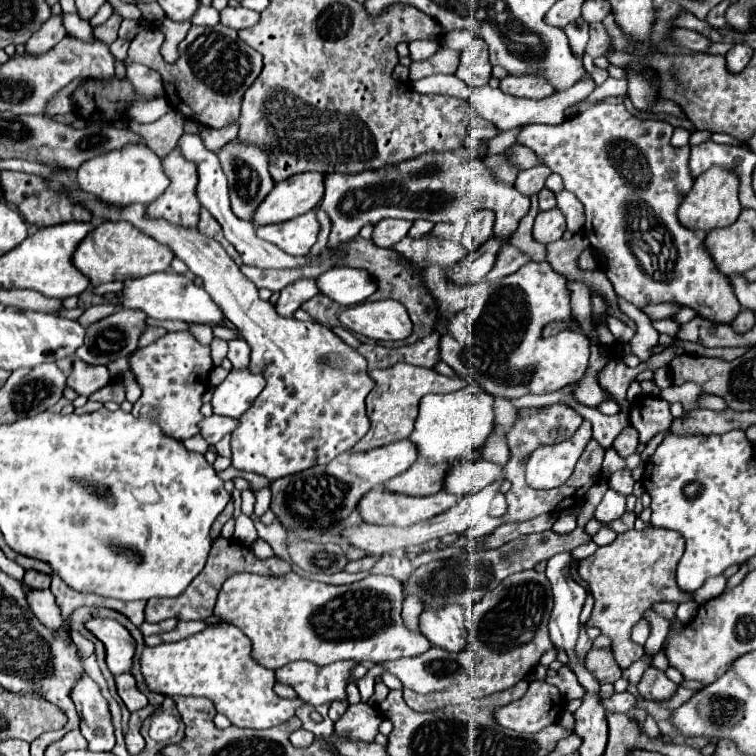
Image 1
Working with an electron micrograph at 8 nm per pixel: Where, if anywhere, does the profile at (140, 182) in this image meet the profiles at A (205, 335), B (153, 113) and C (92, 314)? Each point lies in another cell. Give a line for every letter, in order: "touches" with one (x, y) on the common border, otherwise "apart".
A: apart
B: apart
C: apart

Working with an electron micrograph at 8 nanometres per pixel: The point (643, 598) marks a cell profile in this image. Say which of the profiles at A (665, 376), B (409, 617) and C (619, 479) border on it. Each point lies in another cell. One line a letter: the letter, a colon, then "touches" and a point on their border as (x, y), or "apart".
A: apart
B: apart
C: apart

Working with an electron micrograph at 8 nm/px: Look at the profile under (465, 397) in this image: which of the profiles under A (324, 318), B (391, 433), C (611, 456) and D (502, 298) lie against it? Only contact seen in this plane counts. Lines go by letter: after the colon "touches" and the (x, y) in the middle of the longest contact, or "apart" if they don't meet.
A: apart
B: touches (427, 394)
C: apart
D: touches (482, 389)

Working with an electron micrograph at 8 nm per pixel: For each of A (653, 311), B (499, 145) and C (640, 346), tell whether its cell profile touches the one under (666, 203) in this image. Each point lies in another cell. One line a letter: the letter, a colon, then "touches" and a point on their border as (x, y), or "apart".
A: touches (660, 303)
B: touches (518, 135)
C: touches (629, 302)

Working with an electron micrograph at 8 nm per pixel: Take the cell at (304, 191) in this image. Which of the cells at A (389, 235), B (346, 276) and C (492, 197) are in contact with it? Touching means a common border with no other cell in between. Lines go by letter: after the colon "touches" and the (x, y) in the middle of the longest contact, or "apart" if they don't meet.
A: apart
B: apart
C: touches (324, 189)

